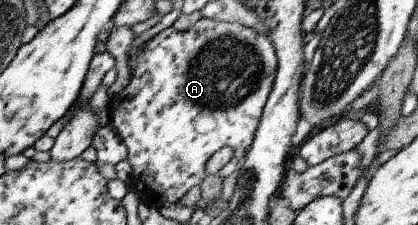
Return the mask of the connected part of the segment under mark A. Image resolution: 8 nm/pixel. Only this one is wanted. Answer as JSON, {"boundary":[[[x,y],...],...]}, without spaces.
{"boundary":[[[203,16],[187,30],[176,30],[173,26],[166,28],[153,36],[143,46],[142,50],[132,50],[129,58],[129,67],[131,70],[130,83],[120,93],[115,94],[109,99],[109,124],[114,127],[114,130],[126,145],[127,159],[133,170],[129,183],[131,183],[131,187],[138,194],[142,203],[153,205],[157,209],[160,209],[161,206],[166,206],[166,204],[179,202],[190,188],[200,184],[207,177],[206,170],[204,169],[206,162],[210,160],[210,156],[216,150],[220,150],[223,146],[233,148],[233,156],[216,174],[224,178],[231,175],[235,170],[239,170],[257,131],[263,108],[271,93],[277,71],[277,56],[272,41],[266,35],[258,34],[242,23],[218,22],[217,20]]]}

